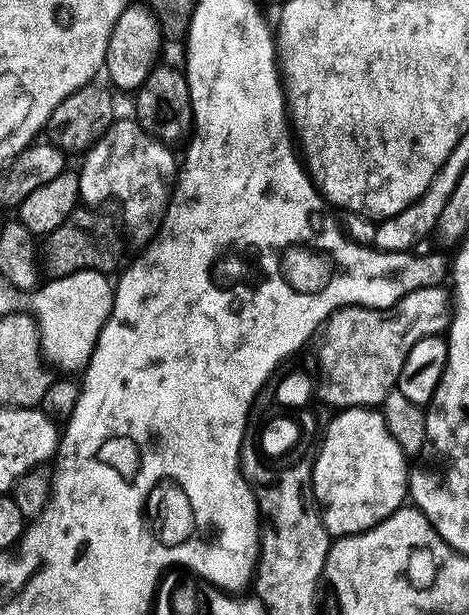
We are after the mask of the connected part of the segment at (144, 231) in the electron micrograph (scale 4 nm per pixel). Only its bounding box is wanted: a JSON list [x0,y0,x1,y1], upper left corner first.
[78,119,178,245]

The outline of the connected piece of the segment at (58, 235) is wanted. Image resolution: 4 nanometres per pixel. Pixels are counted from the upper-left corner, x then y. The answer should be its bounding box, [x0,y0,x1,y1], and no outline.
[42,206,121,277]

